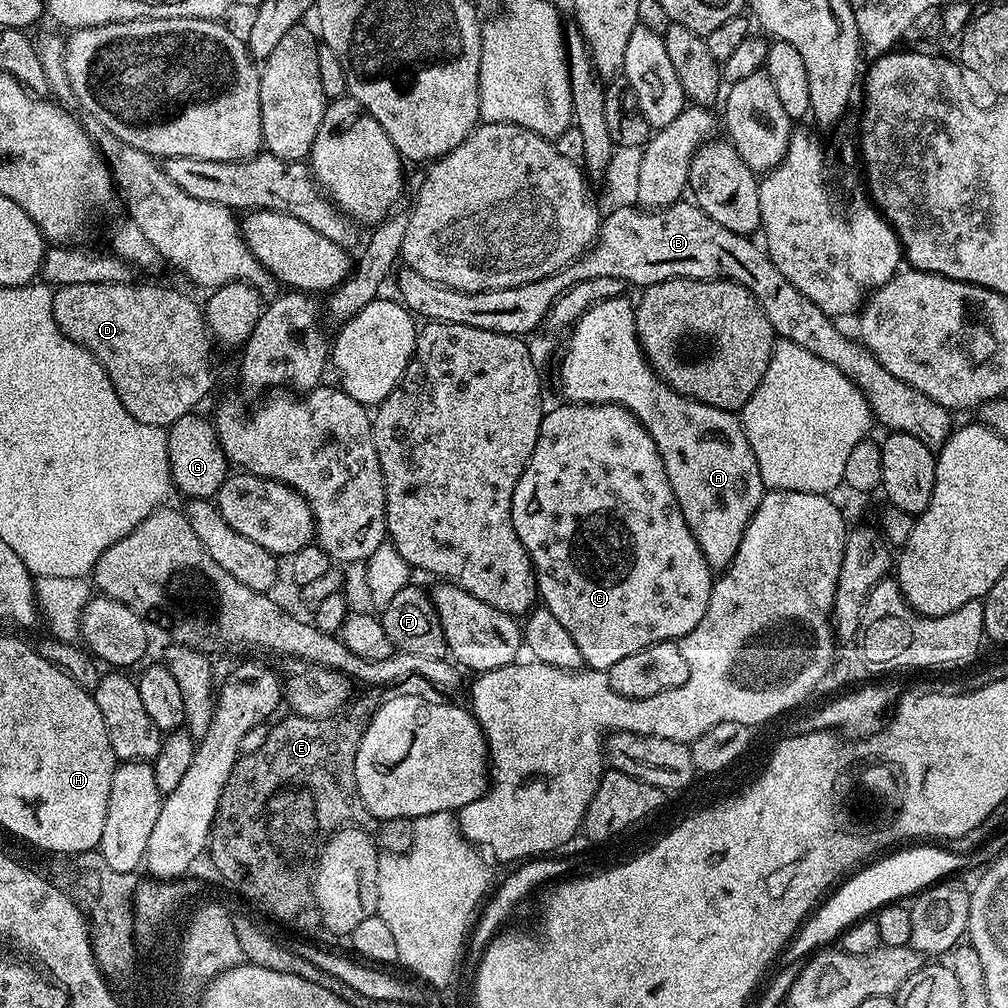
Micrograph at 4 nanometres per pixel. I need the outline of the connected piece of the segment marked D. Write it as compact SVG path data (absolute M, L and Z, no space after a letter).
M83 284L82 286L62 286L56 288L52 293L54 298L54 322L66 334L66 338L75 340L77 344L88 351L99 364L104 367L122 406L138 422L146 422L146 426L158 426L167 429L168 425L178 422L178 418L189 415L204 400L204 395L212 388L212 376L208 371L212 368L212 348L214 341L204 323L204 313L199 303L195 304L188 296L183 296L180 292L175 292L172 288L155 288L152 284Z

